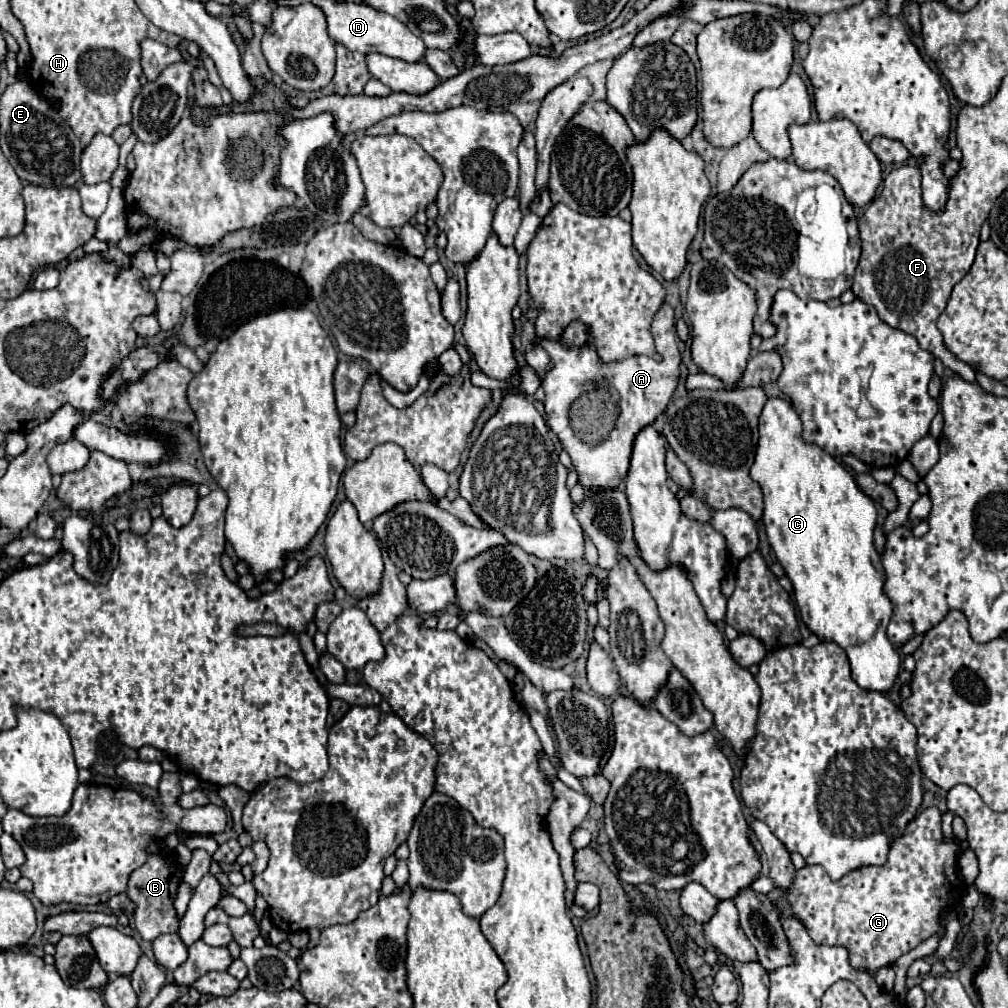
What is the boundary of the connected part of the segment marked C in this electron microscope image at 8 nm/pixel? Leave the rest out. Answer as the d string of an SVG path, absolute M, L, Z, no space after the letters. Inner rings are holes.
M780 397L768 399L762 409L760 441L754 465L750 467L750 477L764 493L764 529L778 563L792 583L802 623L820 641L832 641L844 649L852 665L852 677L864 691L890 691L898 679L902 659L886 637L892 603L882 591L884 573L880 555L874 547L876 507L872 499L858 489L852 473L840 461L832 459L818 445L810 445L802 439L802 421L798 413Z

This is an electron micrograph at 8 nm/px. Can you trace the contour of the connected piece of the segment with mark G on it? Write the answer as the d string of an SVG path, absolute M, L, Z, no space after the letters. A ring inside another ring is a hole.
M930 807L930 809L920 811L918 817L916 817L914 821L910 821L910 825L906 827L904 835L898 837L898 839L892 843L890 853L888 853L888 861L886 861L882 867L862 867L862 869L856 869L856 871L844 875L840 881L830 881L830 877L826 875L826 871L824 871L820 865L806 865L804 869L796 871L796 879L794 879L792 887L788 889L788 903L792 905L792 909L794 909L794 913L798 915L798 919L806 925L810 937L812 937L816 943L820 943L820 945L842 945L842 947L846 947L846 949L850 951L850 963L852 963L856 969L876 971L876 969L880 969L880 967L884 967L884 965L894 963L900 955L908 953L908 951L914 949L920 941L928 939L932 933L936 933L938 929L942 929L942 927L944 927L944 917L938 917L938 915L940 915L940 913L946 913L950 907L958 905L958 901L960 901L960 899L964 897L964 893L966 893L966 885L960 881L958 863L956 863L958 853L960 853L960 845L958 845L958 841L954 841L954 843L944 843L944 841L942 841L942 825L940 825L940 823L942 823L942 817L940 817L940 811L938 811L936 807Z

